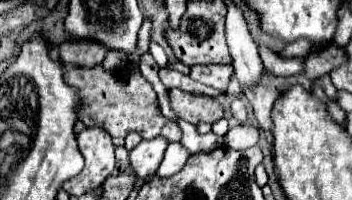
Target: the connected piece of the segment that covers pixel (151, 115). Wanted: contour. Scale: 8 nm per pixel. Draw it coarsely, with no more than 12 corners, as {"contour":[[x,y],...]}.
{"contour":[[66,66],[80,120],[112,138],[178,142],[140,70]]}

